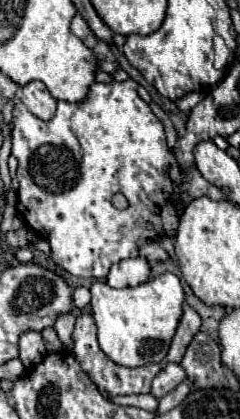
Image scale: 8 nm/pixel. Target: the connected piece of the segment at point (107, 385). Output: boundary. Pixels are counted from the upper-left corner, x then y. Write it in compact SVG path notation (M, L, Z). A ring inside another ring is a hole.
M80 315L76 319L76 329L74 329L74 357L78 359L80 367L88 373L88 377L98 385L100 391L108 393L108 395L132 395L132 393L150 393L150 383L152 379L158 375L160 371L160 365L144 365L144 367L138 367L138 369L128 369L128 367L120 367L116 365L114 361L110 361L98 341L96 341L96 325L94 325L94 319L92 315Z

